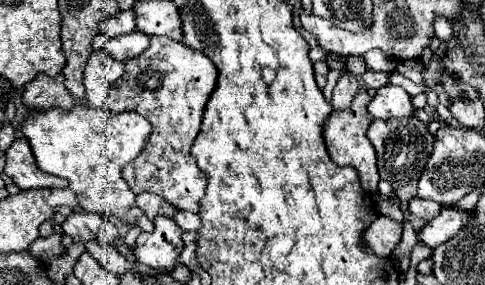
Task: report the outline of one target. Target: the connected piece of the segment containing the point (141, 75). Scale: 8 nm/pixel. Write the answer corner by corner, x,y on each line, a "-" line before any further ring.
152,36
142,56
126,60
124,66
126,72
108,92
104,110
108,108
112,114
134,110
152,124
152,134
140,156
122,168
126,184
134,194
156,192
176,210
198,212
208,178
200,172
190,148
200,132
204,106
216,86
216,66
208,60
208,56
184,46
182,42
162,36

